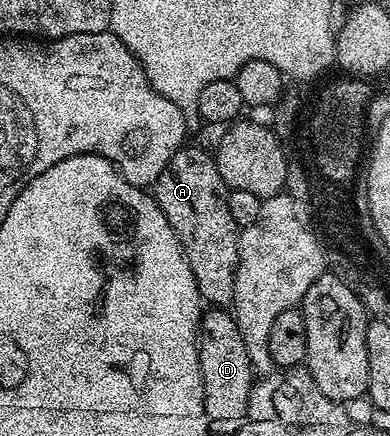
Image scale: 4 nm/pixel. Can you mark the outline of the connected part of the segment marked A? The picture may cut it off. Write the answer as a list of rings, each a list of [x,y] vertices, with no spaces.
[[[180,148],[166,163],[156,180],[154,196],[162,215],[166,215],[178,235],[201,298],[209,306],[228,307],[234,295],[240,229],[234,215],[230,215],[230,190],[222,175],[218,175],[215,156],[209,150],[207,153],[204,149],[188,148]]]

